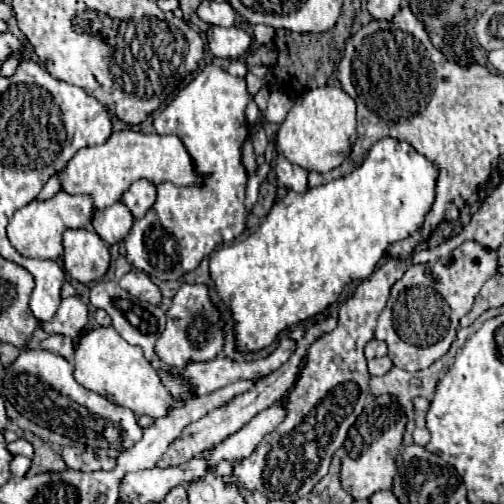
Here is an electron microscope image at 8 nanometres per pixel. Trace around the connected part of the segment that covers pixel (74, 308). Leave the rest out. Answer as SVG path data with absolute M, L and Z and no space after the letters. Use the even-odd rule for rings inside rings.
M78 296L64 298L56 316L50 322L42 322L42 330L50 334L62 334L68 338L78 338L86 326L88 326L88 308Z

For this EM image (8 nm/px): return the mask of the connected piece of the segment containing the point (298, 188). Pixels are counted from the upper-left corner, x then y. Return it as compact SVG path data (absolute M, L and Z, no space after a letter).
M278 154L278 164L276 164L276 176L278 176L278 184L294 190L294 192L304 192L308 190L308 172L292 162L288 162L282 154Z

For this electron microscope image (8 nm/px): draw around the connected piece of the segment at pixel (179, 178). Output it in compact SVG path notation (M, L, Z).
M136 130L112 132L112 136L92 148L82 148L68 166L60 172L62 188L68 194L90 194L94 208L108 208L122 200L124 190L140 178L146 178L152 184L172 182L176 186L202 186L206 180L200 174L186 150L186 146L176 136L144 134Z

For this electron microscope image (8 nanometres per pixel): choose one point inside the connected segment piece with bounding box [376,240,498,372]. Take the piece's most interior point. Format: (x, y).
(426, 304)

